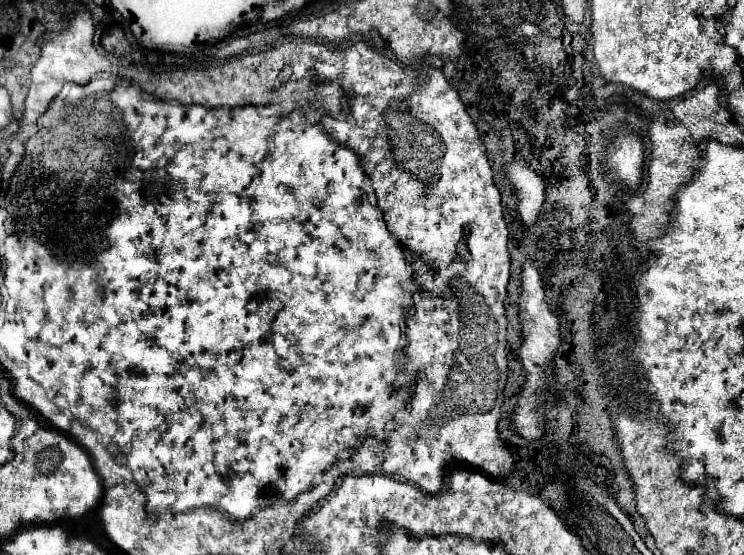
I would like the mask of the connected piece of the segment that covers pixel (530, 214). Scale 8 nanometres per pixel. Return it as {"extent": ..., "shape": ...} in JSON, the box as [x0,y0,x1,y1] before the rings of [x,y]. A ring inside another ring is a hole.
{"extent":[508,162,544,226],"shape":[[[512,162],[508,166],[508,176],[510,176],[510,182],[516,188],[516,194],[518,194],[520,218],[522,218],[524,226],[532,226],[536,222],[540,206],[544,202],[542,178],[534,170],[524,168],[516,162]]]}

